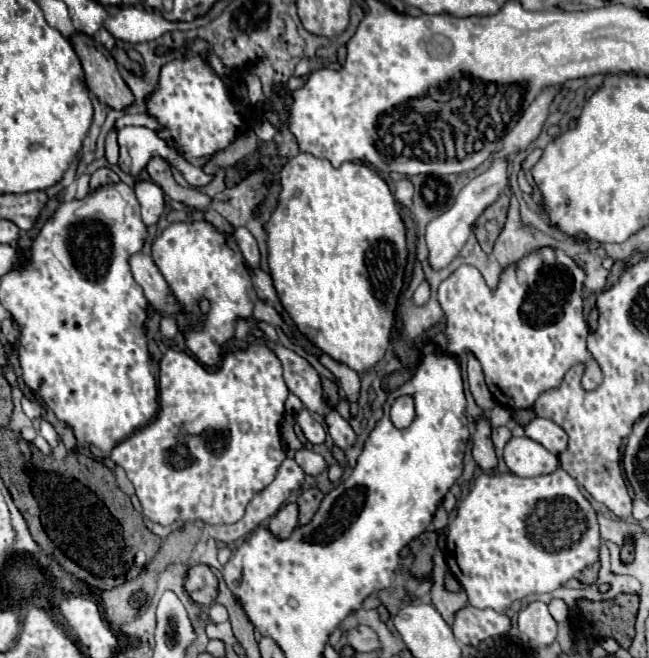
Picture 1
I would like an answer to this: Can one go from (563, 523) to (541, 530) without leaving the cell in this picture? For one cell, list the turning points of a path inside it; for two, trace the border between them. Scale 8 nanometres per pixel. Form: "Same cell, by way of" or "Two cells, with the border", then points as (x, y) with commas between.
Same cell, by way of (552, 527)

